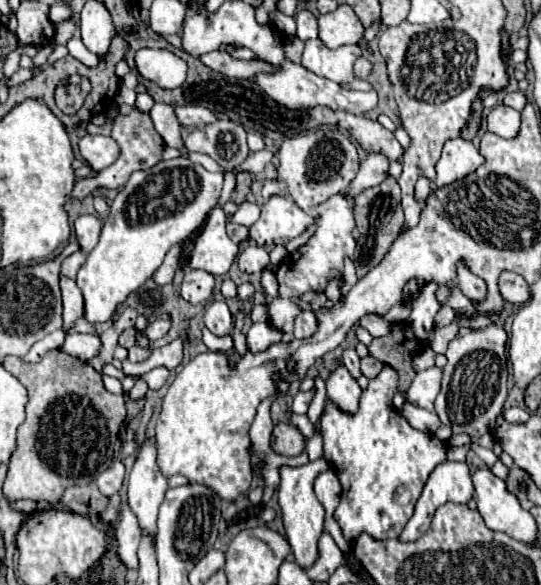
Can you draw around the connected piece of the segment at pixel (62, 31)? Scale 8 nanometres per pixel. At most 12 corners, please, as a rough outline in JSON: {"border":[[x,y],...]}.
{"border":[[72,19],[54,25],[54,41],[66,45],[76,25]]}

